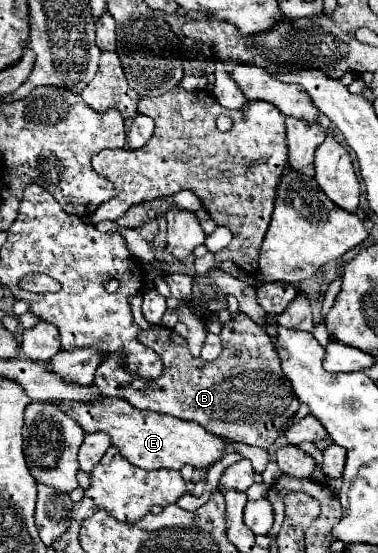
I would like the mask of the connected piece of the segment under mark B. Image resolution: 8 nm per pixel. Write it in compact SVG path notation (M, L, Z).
M237 313L223 325L223 353L215 361L193 357L187 341L163 325L141 329L137 339L161 357L163 373L157 379L143 379L125 369L125 355L123 351L117 351L105 357L95 371L95 385L107 397L125 399L137 409L151 409L195 421L213 435L263 449L275 443L283 433L287 419L295 417L299 409L299 399L289 389L289 379L285 373L275 373L275 365L281 365L281 361L269 335L243 313Z

